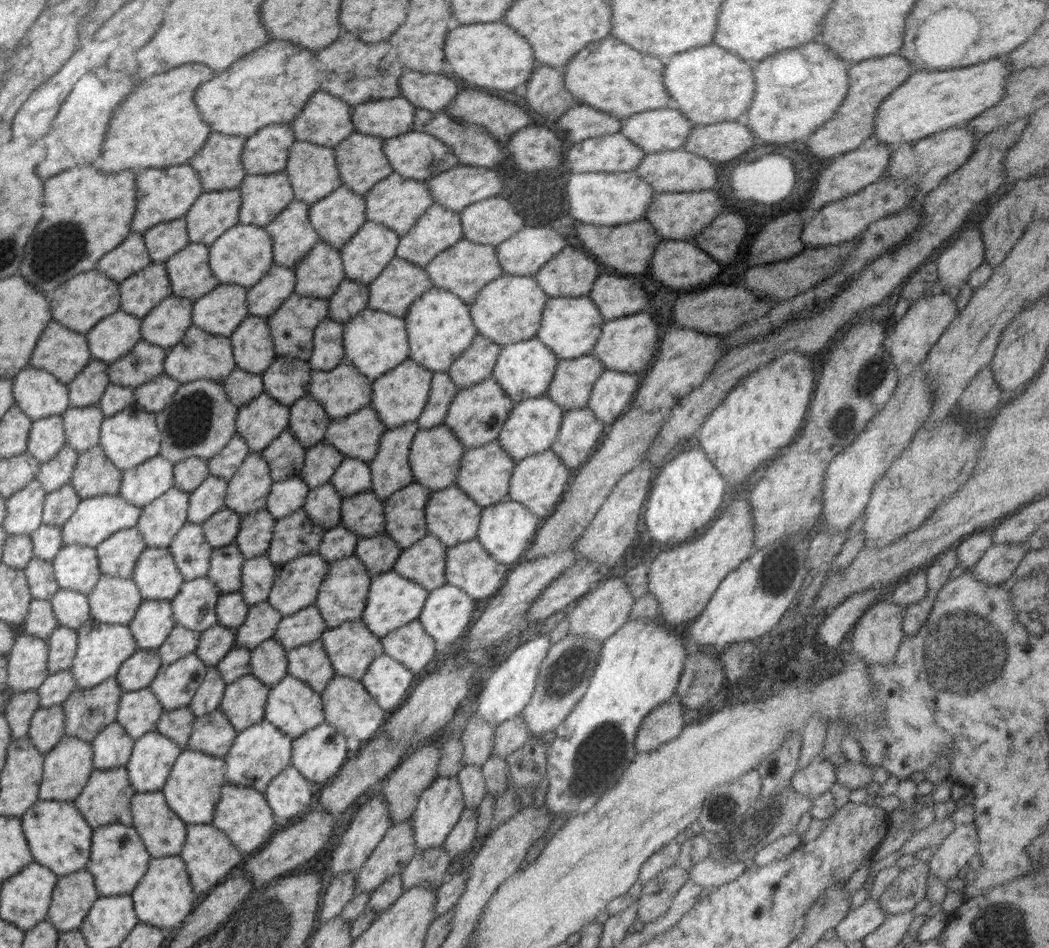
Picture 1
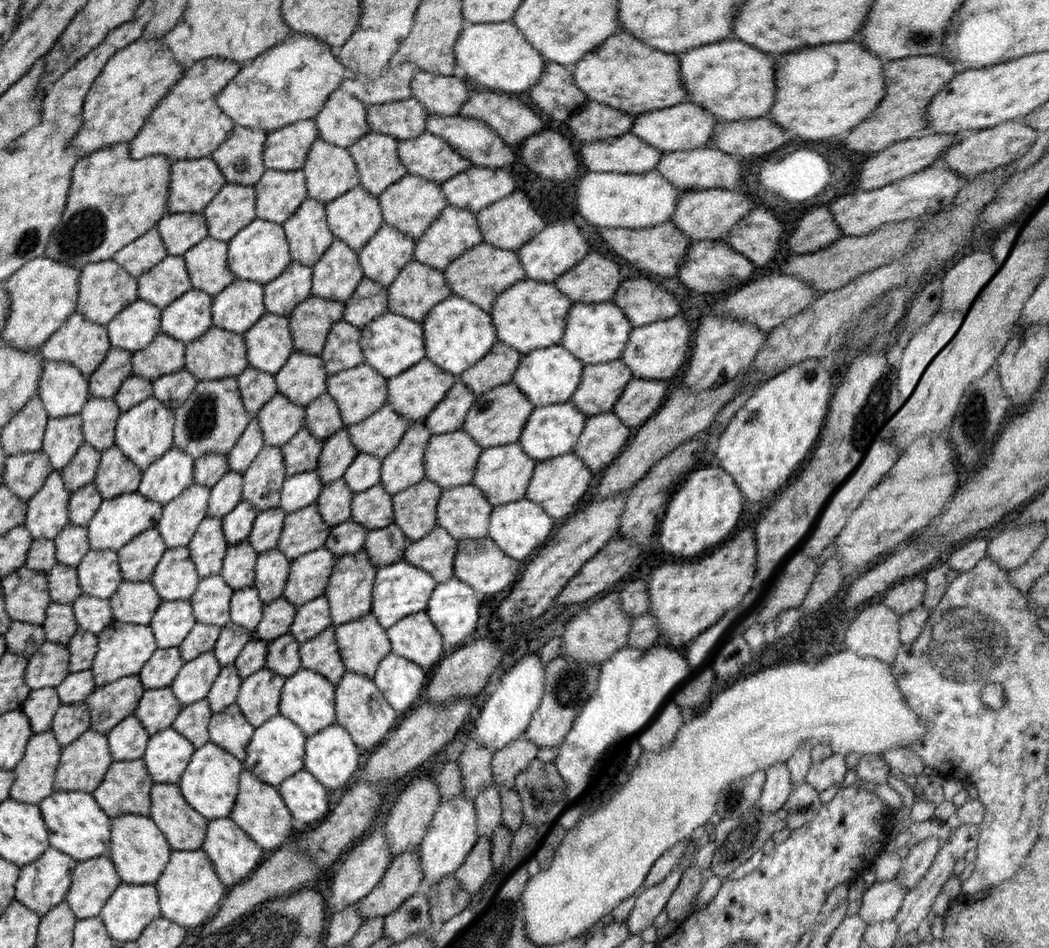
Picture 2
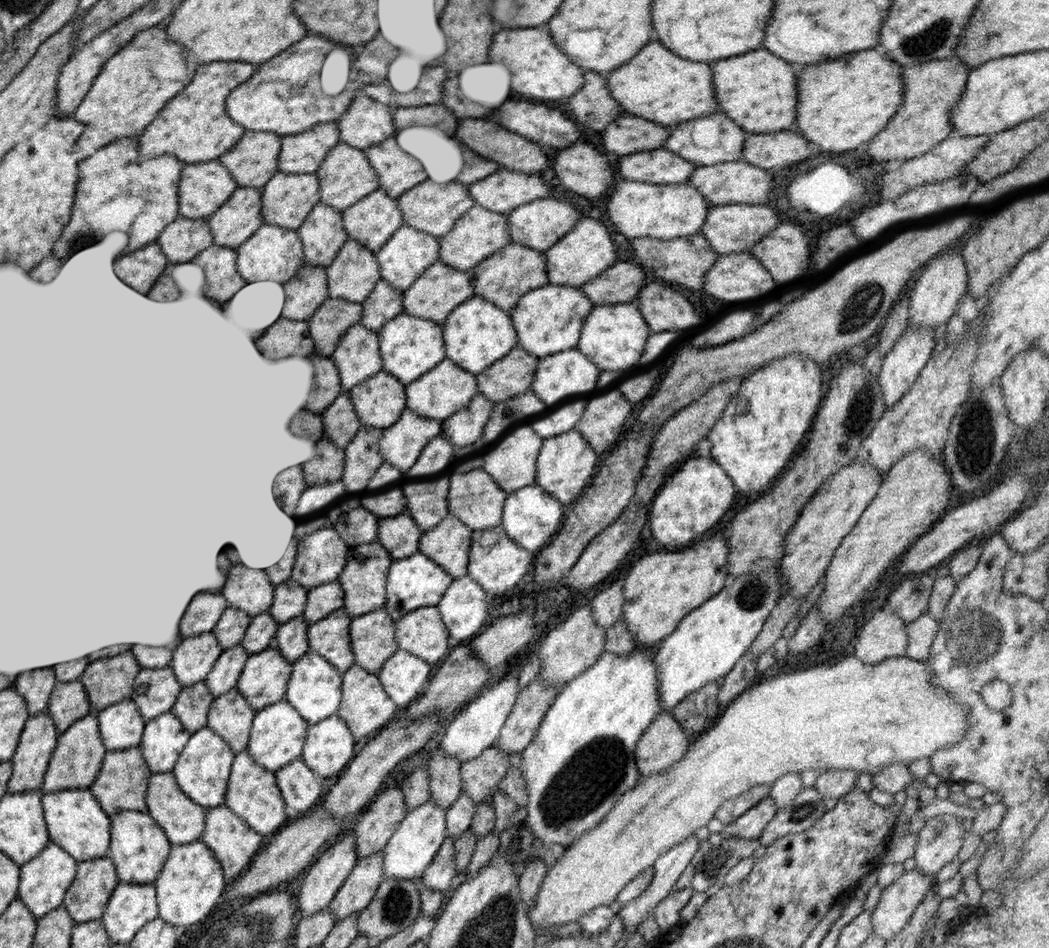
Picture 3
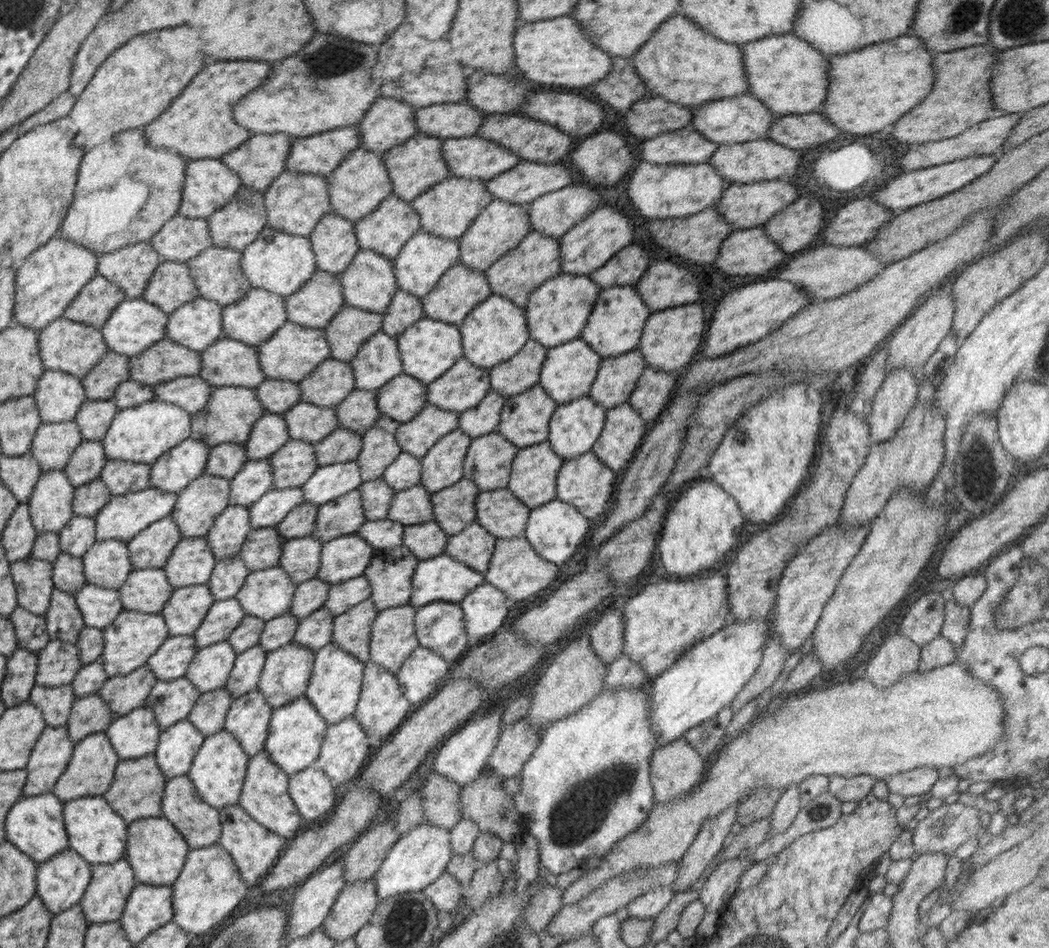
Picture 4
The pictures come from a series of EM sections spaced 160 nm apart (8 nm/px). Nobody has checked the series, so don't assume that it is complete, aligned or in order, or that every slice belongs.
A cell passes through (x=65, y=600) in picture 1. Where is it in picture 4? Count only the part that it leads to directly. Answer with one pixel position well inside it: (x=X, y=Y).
(x=99, y=605)

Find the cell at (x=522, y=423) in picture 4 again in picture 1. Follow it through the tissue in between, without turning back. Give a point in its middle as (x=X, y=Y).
(x=477, y=414)

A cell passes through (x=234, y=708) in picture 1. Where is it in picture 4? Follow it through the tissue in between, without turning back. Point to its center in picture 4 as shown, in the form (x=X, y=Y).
(x=287, y=672)

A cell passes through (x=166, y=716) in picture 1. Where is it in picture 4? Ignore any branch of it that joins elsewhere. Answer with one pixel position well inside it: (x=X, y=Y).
(x=209, y=714)

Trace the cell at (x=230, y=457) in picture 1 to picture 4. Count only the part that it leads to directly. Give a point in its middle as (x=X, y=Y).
(x=271, y=432)

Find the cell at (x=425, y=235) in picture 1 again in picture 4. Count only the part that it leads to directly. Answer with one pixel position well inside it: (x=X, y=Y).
(x=498, y=229)

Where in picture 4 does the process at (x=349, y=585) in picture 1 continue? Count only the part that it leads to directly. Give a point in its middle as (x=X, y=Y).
(x=390, y=572)

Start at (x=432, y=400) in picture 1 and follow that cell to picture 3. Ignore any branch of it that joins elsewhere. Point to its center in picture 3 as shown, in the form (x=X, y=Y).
(x=467, y=427)

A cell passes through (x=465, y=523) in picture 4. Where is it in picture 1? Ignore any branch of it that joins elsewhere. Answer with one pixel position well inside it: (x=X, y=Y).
(x=405, y=515)

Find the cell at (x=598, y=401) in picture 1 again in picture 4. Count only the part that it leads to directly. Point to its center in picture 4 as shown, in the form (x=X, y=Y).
(x=649, y=397)

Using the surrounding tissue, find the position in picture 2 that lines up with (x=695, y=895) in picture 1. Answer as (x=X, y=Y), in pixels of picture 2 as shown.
(x=709, y=885)

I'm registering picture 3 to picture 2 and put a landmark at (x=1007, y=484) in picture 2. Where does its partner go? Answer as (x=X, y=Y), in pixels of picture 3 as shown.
(x=1005, y=481)

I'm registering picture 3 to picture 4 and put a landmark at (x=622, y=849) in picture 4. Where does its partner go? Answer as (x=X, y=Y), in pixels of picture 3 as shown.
(x=607, y=841)

